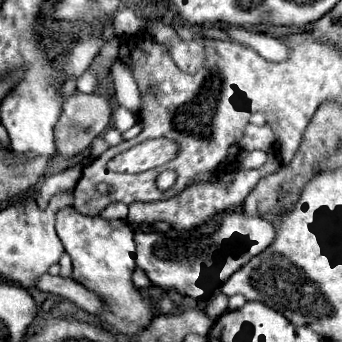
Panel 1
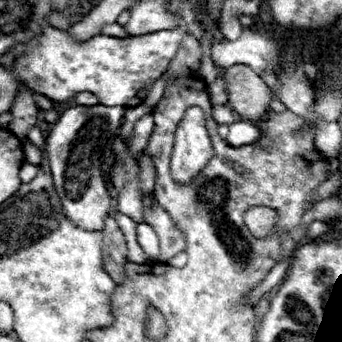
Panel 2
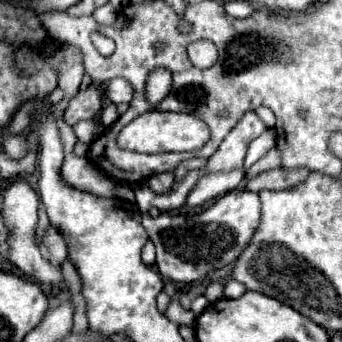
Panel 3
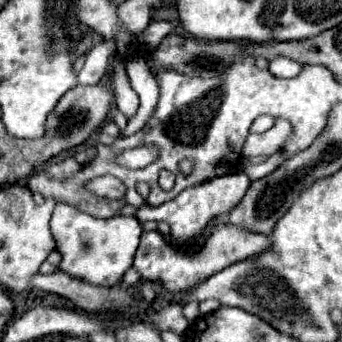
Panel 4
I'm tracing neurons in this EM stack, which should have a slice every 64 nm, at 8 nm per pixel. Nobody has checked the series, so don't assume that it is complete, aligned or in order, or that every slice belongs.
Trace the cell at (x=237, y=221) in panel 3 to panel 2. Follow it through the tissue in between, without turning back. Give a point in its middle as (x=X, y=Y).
(x=78, y=138)

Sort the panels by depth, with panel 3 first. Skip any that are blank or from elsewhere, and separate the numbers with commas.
3, 2, 1, 4

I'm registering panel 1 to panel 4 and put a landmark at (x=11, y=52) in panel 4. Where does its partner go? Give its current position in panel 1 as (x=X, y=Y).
(x=1, y=61)

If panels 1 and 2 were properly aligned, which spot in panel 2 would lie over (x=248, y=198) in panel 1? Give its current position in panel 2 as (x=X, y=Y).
(x=111, y=220)

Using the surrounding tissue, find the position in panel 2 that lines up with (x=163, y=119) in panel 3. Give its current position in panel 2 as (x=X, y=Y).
(x=200, y=157)

